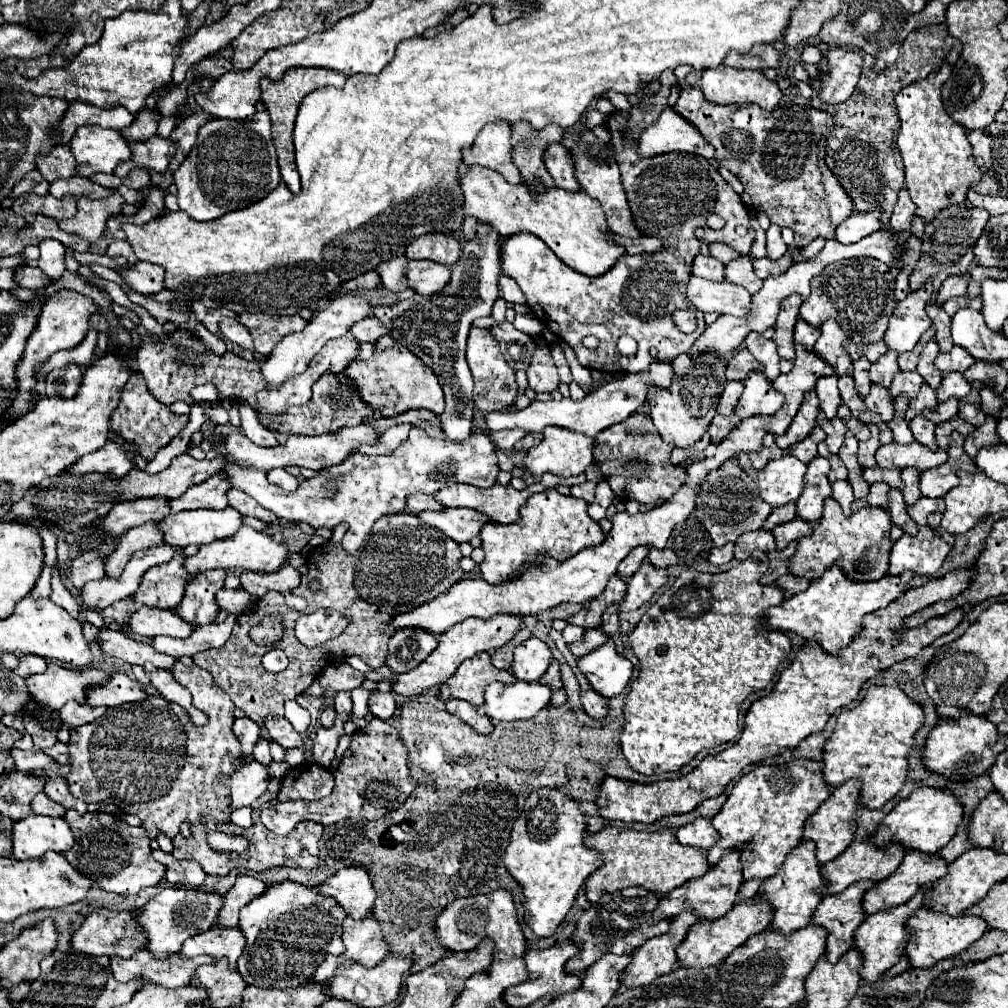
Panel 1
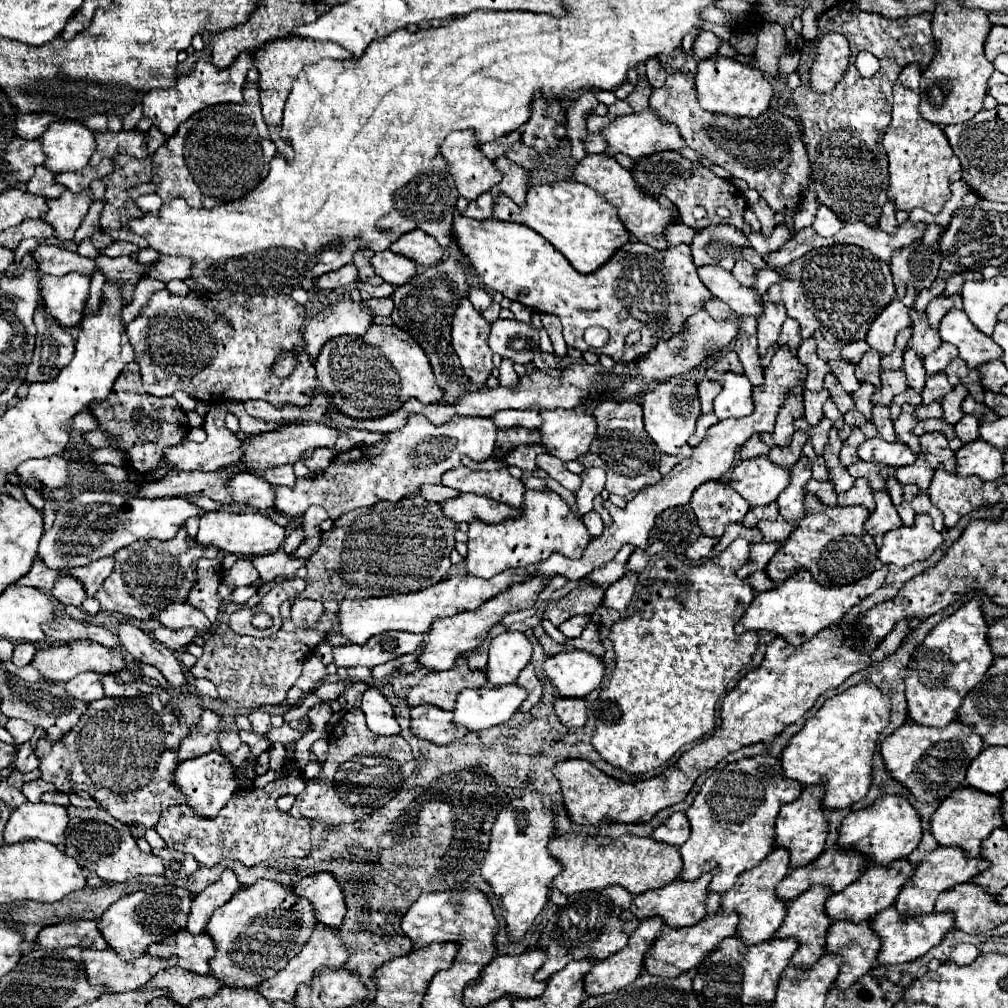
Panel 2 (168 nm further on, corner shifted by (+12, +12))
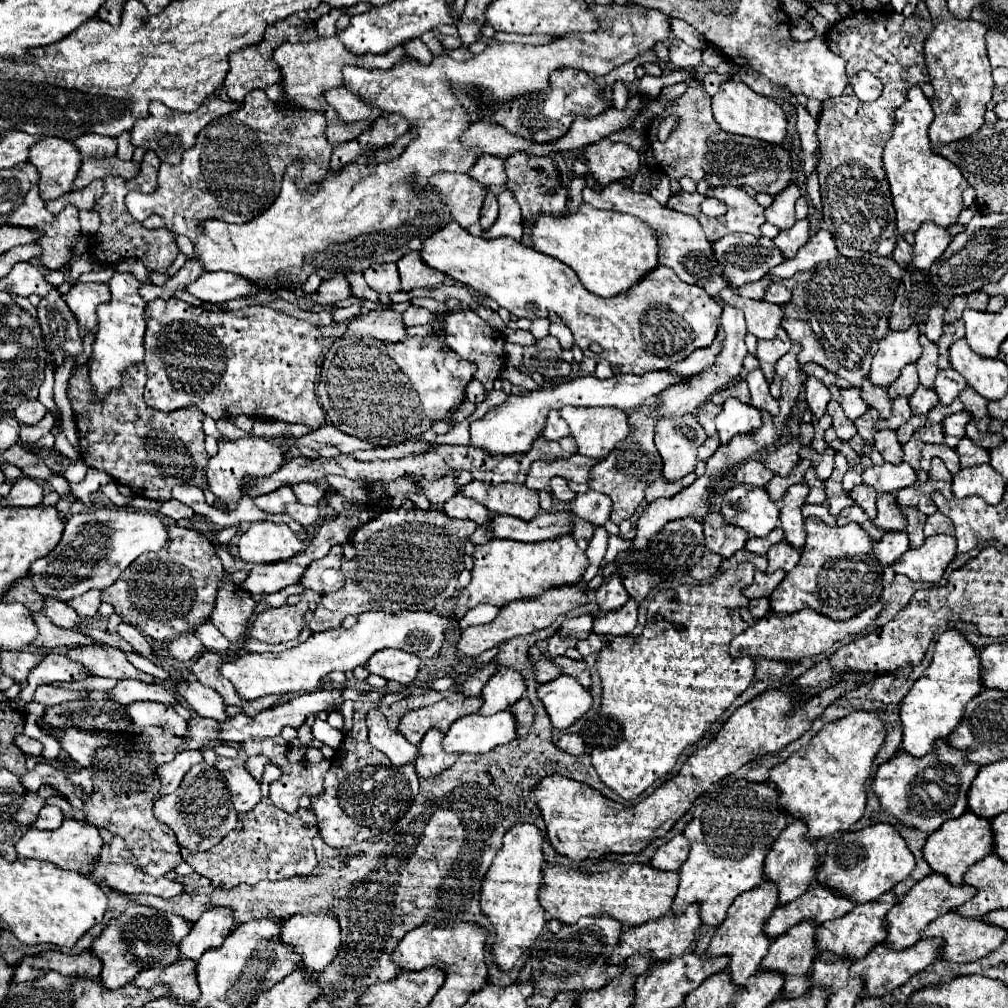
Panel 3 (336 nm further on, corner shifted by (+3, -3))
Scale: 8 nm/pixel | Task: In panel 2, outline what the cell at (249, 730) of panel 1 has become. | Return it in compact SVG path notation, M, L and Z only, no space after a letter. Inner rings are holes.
M205 710L197 730L181 742L179 754L177 754L179 760L189 760L189 758L197 758L207 752L213 752L213 748L219 746L221 732L223 732L221 716L213 710Z

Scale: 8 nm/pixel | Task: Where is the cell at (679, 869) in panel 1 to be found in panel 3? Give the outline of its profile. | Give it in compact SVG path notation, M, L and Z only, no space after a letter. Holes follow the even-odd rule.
M600 861L590 869L572 869L564 865L548 865L544 869L538 893L540 905L548 917L564 925L574 925L580 917L608 915L618 919L622 927L638 927L670 913L678 889L678 873L652 869L650 865L624 865L616 861Z

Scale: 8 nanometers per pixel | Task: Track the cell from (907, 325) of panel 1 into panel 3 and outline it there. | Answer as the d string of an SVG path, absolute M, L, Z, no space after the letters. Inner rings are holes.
M912 325L906 331L888 331L888 335L878 343L878 351L872 357L872 369L868 373L868 379L876 387L888 387L898 379L904 365L916 363L922 355L918 335L918 325Z

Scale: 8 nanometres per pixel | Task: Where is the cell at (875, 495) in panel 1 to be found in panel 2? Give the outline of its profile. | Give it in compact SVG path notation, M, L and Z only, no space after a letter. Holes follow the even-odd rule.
M857 478L851 490L847 490L845 494L839 494L839 500L837 500L837 504L841 504L841 506L845 506L845 504L863 504L865 508L869 508L869 510L873 512L873 508L875 508L873 490L869 488L867 480L861 480L861 478Z

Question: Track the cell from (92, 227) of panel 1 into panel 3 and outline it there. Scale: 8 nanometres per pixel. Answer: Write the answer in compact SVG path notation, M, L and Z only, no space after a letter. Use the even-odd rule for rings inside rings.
M66 207L62 213L54 217L48 225L38 225L34 231L42 231L44 235L36 241L42 247L40 265L46 269L60 269L70 261L70 247L76 245L80 237L80 223L78 223L78 209Z

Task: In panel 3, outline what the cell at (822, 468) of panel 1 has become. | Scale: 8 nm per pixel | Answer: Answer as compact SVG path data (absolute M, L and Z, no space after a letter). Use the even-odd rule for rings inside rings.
M798 483L786 489L786 495L782 497L780 503L780 527L784 529L784 541L796 549L800 549L806 541L804 517L800 513L802 505L806 503L806 495L808 495L808 485Z

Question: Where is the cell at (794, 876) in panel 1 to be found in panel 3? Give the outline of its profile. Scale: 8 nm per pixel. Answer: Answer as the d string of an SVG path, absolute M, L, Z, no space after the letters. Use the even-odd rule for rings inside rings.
M762 883L756 889L738 895L732 907L728 909L724 923L716 929L716 935L712 937L704 957L720 957L720 955L730 957L728 971L730 971L734 985L744 985L746 979L758 971L758 965L770 947L770 939L764 935L762 927L766 919L772 915L772 909L776 905L778 905L778 889L770 883Z

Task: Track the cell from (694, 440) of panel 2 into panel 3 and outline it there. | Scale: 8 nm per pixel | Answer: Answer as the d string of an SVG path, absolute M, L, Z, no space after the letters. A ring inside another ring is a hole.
M712 435L712 437L708 437L700 447L698 447L698 465L696 465L696 475L700 477L700 475L704 475L704 467L706 467L706 461L714 455L714 451L720 447L720 439L718 439L718 435Z

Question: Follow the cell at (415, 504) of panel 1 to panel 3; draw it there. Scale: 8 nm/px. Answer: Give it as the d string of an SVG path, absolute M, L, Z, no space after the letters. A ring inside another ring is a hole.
M458 493L458 495L454 495L454 499L446 501L444 513L454 519L476 521L478 525L484 525L494 517L492 511L486 511L486 507L482 507L482 503L474 503L474 499L466 499L462 493Z

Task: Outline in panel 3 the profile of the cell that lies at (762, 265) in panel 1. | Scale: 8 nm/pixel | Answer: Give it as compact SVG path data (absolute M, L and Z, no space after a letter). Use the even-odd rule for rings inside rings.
M802 219L802 221L796 221L794 227L786 229L786 231L780 231L780 235L774 239L774 243L780 247L782 255L786 259L794 257L796 251L810 239L810 221L808 219Z

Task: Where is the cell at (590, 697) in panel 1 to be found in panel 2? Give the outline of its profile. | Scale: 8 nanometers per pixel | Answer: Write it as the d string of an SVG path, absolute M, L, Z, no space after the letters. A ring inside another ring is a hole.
M557 696L555 700L557 716L567 726L583 726L587 722L587 700L577 698L563 698Z

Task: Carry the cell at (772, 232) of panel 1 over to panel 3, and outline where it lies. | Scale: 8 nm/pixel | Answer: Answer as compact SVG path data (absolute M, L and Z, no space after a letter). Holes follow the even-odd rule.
M798 183L788 185L784 191L780 191L774 197L774 203L766 209L766 221L774 223L778 229L790 229L796 221L794 217L794 203L802 195L802 189Z

